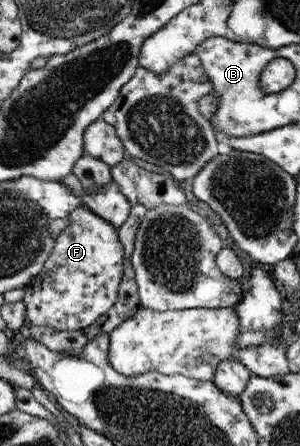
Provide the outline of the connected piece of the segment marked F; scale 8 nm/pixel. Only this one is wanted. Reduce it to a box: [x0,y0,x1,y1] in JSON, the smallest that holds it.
[22,204,124,331]

